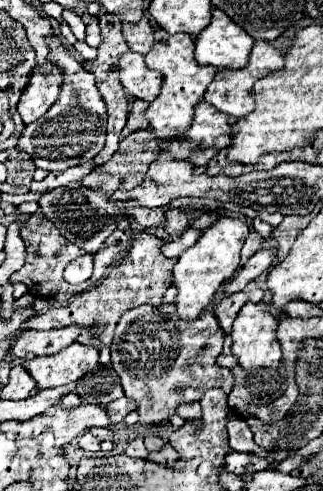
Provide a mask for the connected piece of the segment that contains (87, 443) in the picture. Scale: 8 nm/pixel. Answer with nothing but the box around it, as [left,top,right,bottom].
[79,431,102,452]

